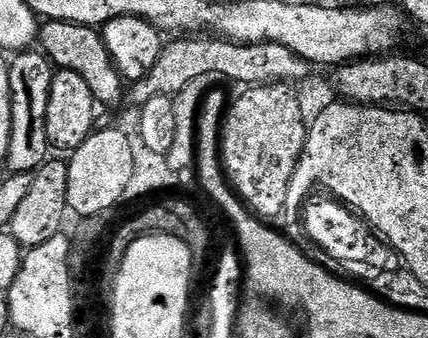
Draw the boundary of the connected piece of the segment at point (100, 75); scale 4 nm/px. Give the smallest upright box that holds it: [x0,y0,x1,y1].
[38,20,125,105]

